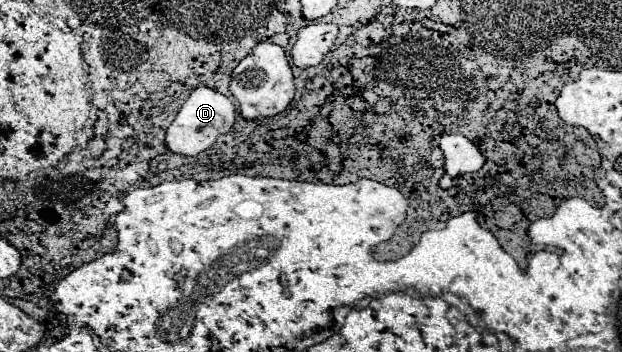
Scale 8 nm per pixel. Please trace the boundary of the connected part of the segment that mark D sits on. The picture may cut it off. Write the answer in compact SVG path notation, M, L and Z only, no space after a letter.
M199 86L191 92L191 96L179 108L179 114L175 116L173 124L165 130L165 146L175 154L195 156L195 154L207 150L217 140L217 136L221 136L225 132L231 132L233 122L235 122L233 102L227 96L213 90L213 88Z

